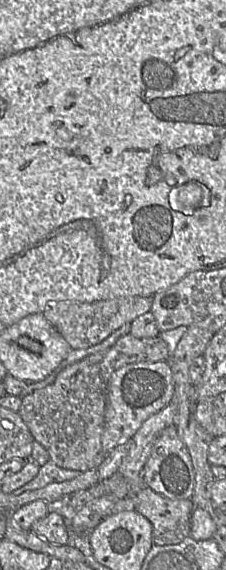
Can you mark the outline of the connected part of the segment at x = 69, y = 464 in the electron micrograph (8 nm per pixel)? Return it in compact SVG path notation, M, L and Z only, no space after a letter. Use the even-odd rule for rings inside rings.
M130 334L124 335L110 349L66 365L58 373L53 383L25 395L18 413L29 428L34 440L45 447L49 452L50 460L56 465L82 473L97 469L104 459L101 438L105 426L108 384L113 373L132 363L168 361L168 359L167 346L158 336L136 338Z

